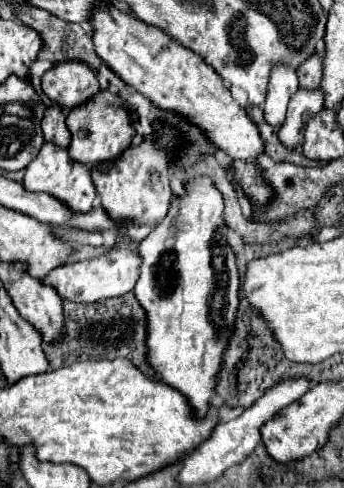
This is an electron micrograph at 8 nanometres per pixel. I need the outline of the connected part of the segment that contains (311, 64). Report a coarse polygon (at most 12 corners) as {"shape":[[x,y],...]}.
{"shape":[[315,53],[297,69],[299,87],[319,87],[323,55]]}

